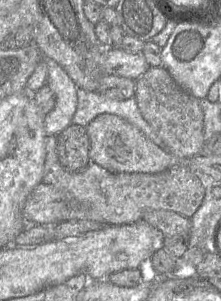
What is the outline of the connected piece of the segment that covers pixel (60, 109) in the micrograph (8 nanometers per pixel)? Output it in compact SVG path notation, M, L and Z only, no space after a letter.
M43 56L48 68L46 85L54 92L54 108L45 114L44 129L47 134L58 136L72 123L77 107L77 86L65 70L53 59Z

